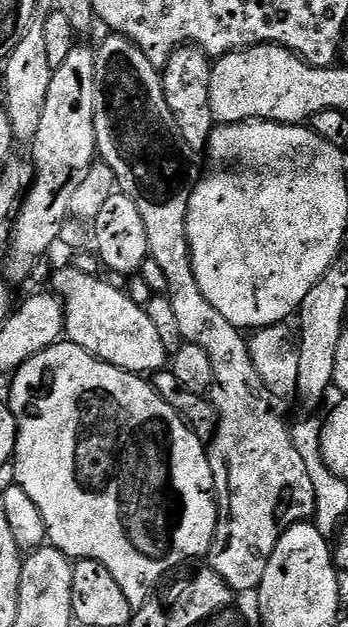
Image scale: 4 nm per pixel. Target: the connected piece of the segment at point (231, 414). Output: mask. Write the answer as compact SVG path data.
M113 33L107 34L107 36L107 39L99 47L96 47L94 57L94 64L96 65L96 117L94 118L94 124L96 125L96 141L98 142L97 154L100 156L101 162L110 166L112 173L116 173L118 191L123 195L132 197L132 201L136 201L136 209L140 209L140 217L144 217L144 229L148 233L150 258L156 260L161 269L164 269L165 278L168 280L166 294L170 296L172 301L172 310L176 312L176 322L178 322L183 340L192 345L200 345L200 349L204 349L204 353L208 353L208 358L212 361L212 373L214 374L212 402L215 409L218 410L218 428L214 438L209 440L208 454L210 456L210 464L212 465L212 473L214 474L214 493L218 500L218 528L208 552L208 566L216 573L220 573L220 577L224 577L224 581L228 581L228 585L235 593L242 593L242 591L254 593L257 592L260 581L264 581L264 569L268 569L268 561L280 541L280 537L294 523L305 523L313 520L316 493L312 487L312 477L308 477L308 465L304 465L304 457L300 457L300 449L296 449L294 444L291 424L286 424L286 407L282 404L285 403L283 396L272 393L272 389L268 389L268 385L264 385L264 381L252 361L252 353L250 352L247 336L236 325L232 325L232 321L226 320L210 304L208 297L204 297L204 292L202 292L200 284L196 281L196 273L192 269L188 233L186 232L188 201L194 191L196 174L194 175L194 167L190 164L192 152L186 146L184 137L180 137L180 129L176 129L176 121L172 117L172 109L168 109L168 101L164 101L164 89L162 88L162 77L159 68L154 67L152 61L148 61L148 57L144 57L144 53L140 53L140 49L130 39L125 39L122 35Z

